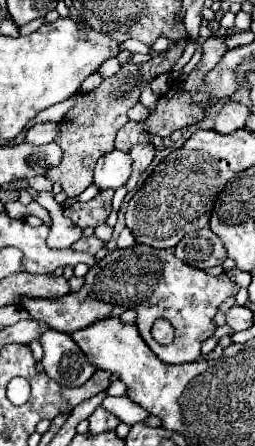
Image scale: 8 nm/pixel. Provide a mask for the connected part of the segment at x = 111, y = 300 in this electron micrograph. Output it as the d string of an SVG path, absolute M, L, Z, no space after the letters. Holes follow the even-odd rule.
M139 244L127 250L113 250L107 256L103 256L99 260L99 264L95 264L89 274L85 276L85 284L79 292L71 292L59 298L21 298L19 304L31 314L33 320L39 320L43 324L47 324L53 330L59 332L75 332L81 328L87 328L89 324L101 320L101 318L109 318L109 316L119 316L123 310L133 308L137 312L137 328L141 338L145 340L145 344L153 350L153 354L165 362L165 364L181 364L181 362L195 362L201 356L201 342L205 338L209 338L215 332L215 324L213 324L213 316L217 312L217 306L229 298L235 296L239 290L239 286L235 282L231 282L225 274L223 276L209 276L203 270L197 270L193 266L185 266L181 260L175 258L175 254L171 250L155 250L151 246ZM155 318L167 318L171 322L171 326L175 328L175 338L171 344L161 346L153 340L151 336L151 326L155 322Z

